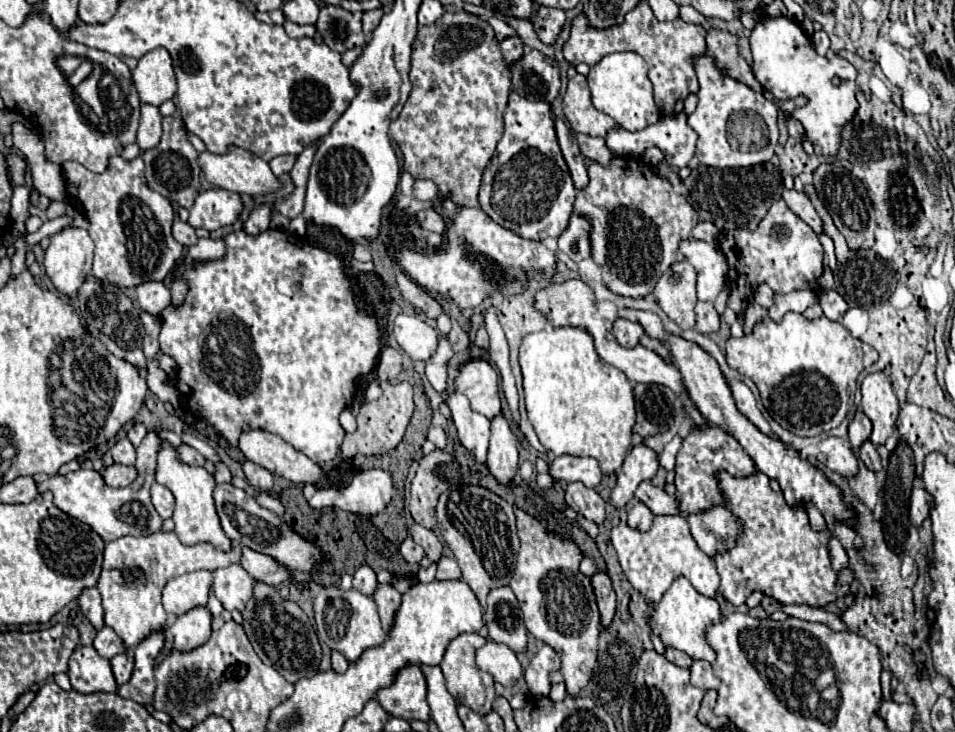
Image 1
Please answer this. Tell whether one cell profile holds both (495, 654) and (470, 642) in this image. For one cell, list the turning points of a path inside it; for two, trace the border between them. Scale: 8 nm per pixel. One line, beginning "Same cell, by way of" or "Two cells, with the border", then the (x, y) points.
Two cells, with the border (490, 640), (476, 652), (475, 663), (477, 664), (477, 667), (481, 669), (481, 671), (490, 673), (493, 676), (495, 685), (497, 686)

